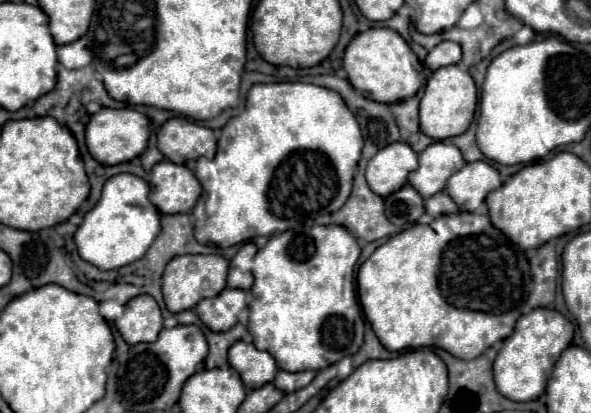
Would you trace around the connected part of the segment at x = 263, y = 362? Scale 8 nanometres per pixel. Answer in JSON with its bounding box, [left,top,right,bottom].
[228,341,278,389]

